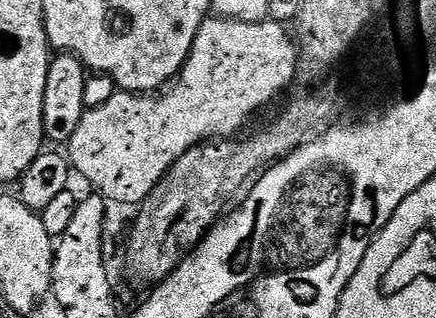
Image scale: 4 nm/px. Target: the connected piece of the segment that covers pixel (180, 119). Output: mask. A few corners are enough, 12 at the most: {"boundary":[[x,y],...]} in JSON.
{"boundary":[[212,18],[160,94],[80,113],[67,160],[136,205],[233,138],[299,60],[280,23]]}

